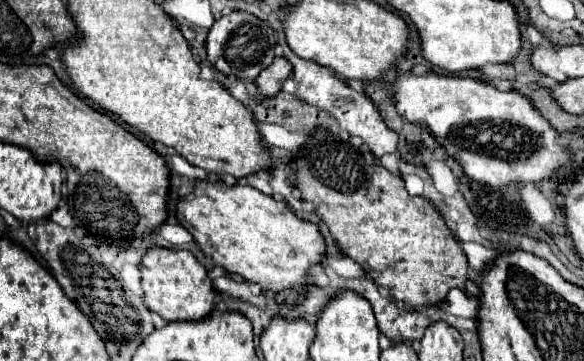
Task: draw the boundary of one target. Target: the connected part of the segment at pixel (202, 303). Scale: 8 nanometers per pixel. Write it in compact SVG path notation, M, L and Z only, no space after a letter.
M152 247L140 265L144 303L150 311L158 313L164 321L198 321L214 311L214 285L206 269L190 251L174 251Z

